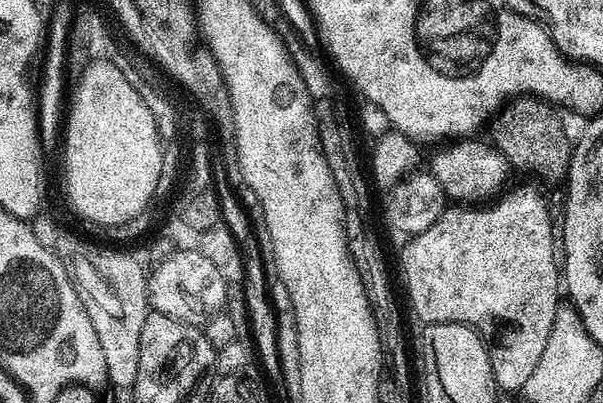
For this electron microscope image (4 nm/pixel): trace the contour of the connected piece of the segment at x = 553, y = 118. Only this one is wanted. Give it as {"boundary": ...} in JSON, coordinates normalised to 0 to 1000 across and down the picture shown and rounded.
{"boundary":[[[864,236],[834,256],[813,298],[813,352],[837,387],[849,417],[869,414],[874,424],[897,424],[914,444],[932,447],[947,407],[949,347],[940,347],[940,325],[927,298],[929,278],[904,246],[884,236]]]}

